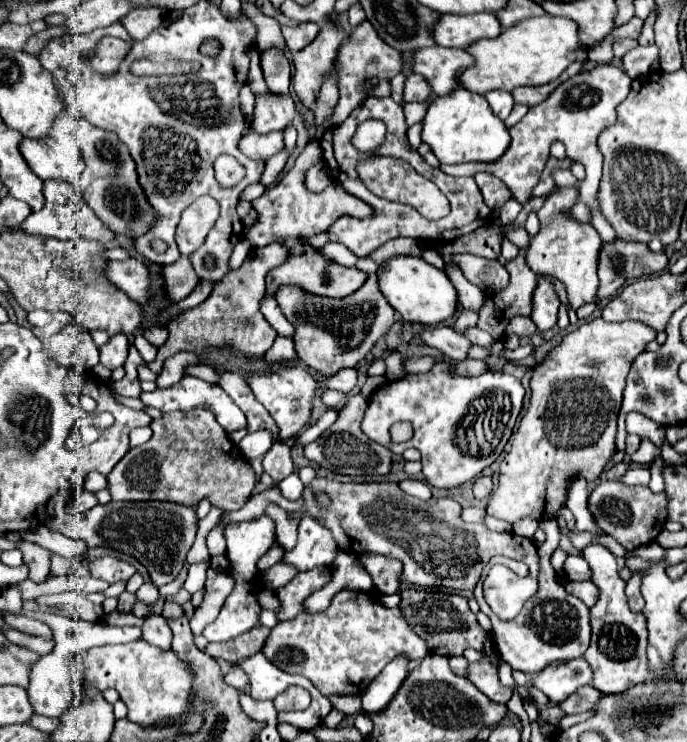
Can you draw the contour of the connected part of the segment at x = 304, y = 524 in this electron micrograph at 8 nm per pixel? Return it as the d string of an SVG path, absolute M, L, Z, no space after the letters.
M302 516L298 528L298 544L294 550L284 552L282 564L294 566L298 572L314 566L330 566L336 558L336 542L332 534L310 516Z

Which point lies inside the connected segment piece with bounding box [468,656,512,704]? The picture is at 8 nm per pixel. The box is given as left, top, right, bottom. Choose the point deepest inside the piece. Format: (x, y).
(482, 674)

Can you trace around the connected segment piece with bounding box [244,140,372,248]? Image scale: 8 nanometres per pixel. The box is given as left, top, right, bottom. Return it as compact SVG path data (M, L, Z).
M308 142L308 146L304 148L304 152L296 158L294 166L286 172L286 176L272 188L268 188L258 200L254 200L254 210L258 212L256 224L246 226L246 240L250 242L250 246L266 246L272 242L286 242L290 238L300 238L300 240L308 240L320 232L326 232L338 218L342 216L352 216L352 218L370 218L372 216L372 208L370 204L364 204L360 198L344 192L344 188L340 188L340 184L330 184L324 192L316 194L310 192L304 186L304 176L306 170L314 164L320 162L320 144Z

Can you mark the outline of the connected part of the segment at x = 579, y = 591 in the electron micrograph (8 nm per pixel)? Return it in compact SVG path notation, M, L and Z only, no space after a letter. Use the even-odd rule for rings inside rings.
M568 582L566 592L580 598L588 608L594 606L598 600L598 588L592 582Z

